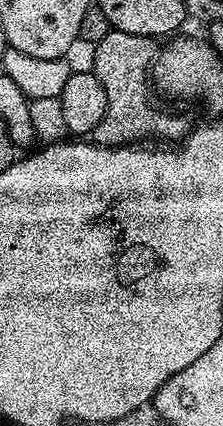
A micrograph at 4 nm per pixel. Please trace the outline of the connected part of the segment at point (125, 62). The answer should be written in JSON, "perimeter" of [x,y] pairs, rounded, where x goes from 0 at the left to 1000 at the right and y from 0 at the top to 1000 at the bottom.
{"perimeter":[[[502,70],[457,96],[413,106],[408,122],[408,167],[435,176],[444,192],[462,192],[462,211],[480,211],[480,258],[444,296],[426,296],[408,312],[430,336],[614,343],[637,333],[807,333],[848,317],[857,289],[821,265],[717,254],[686,237],[677,171],[713,129],[713,103],[691,87]]]}

